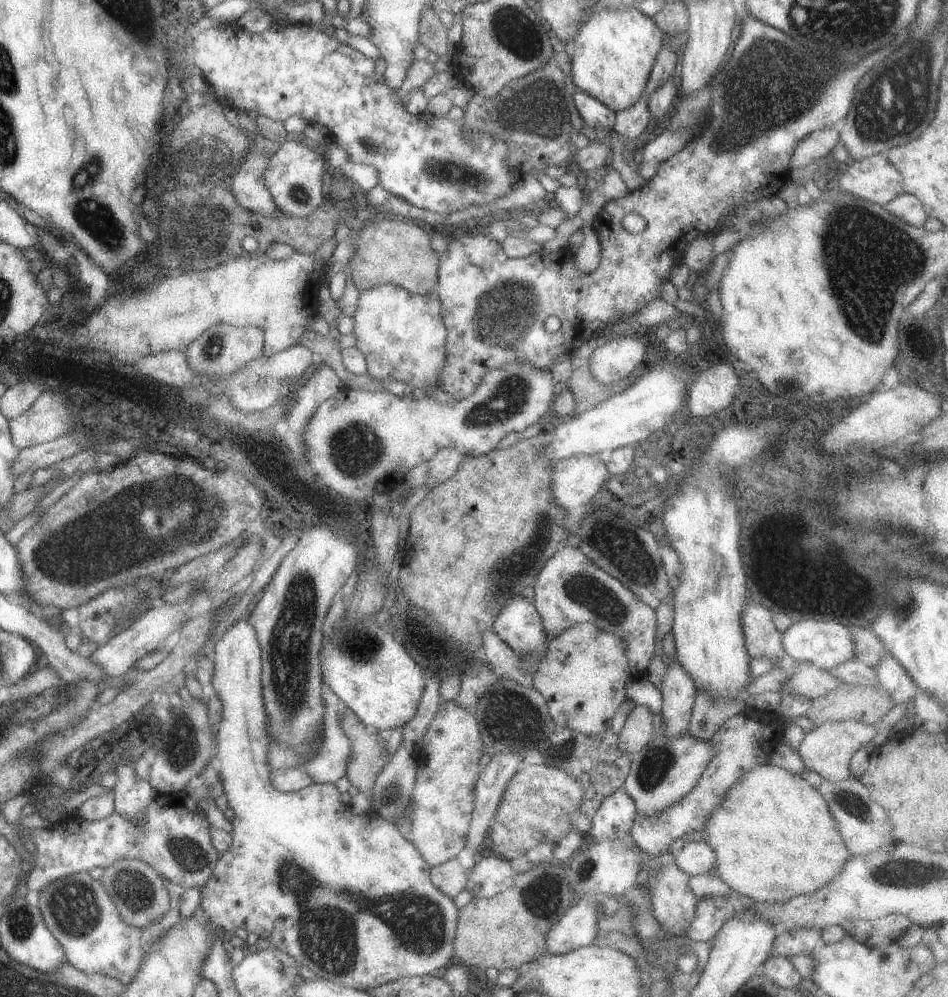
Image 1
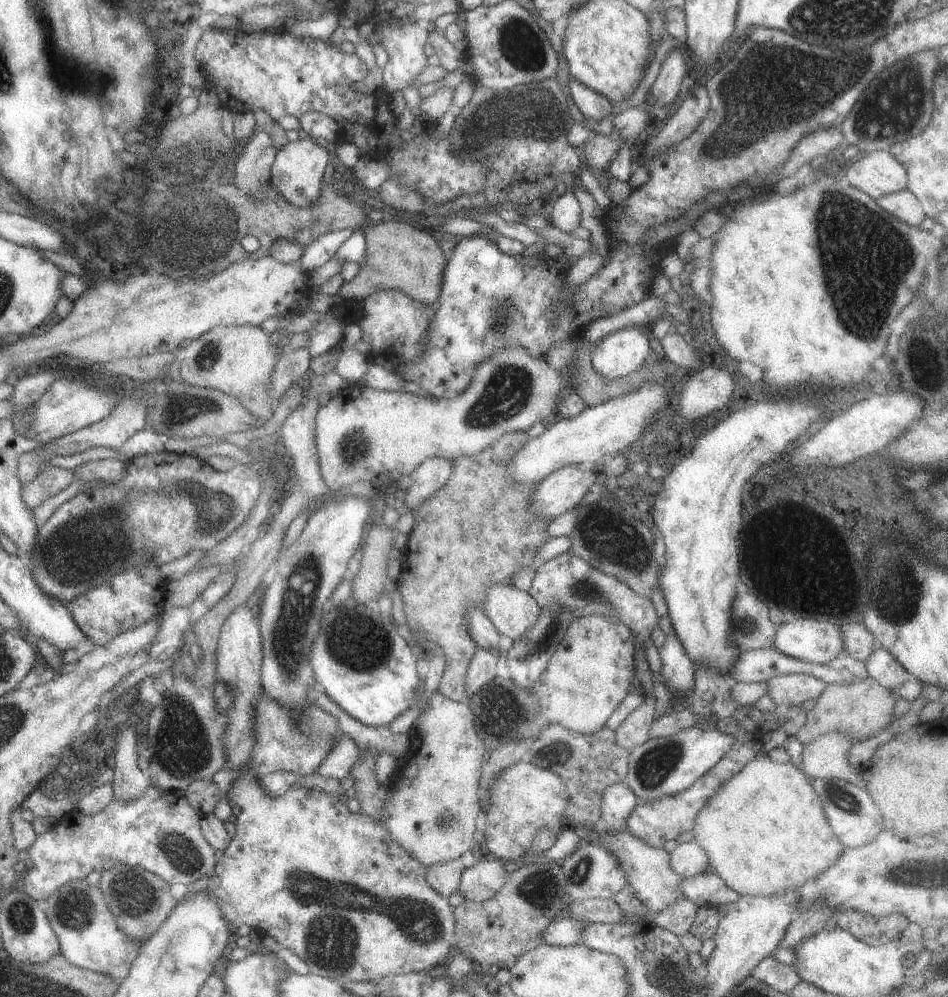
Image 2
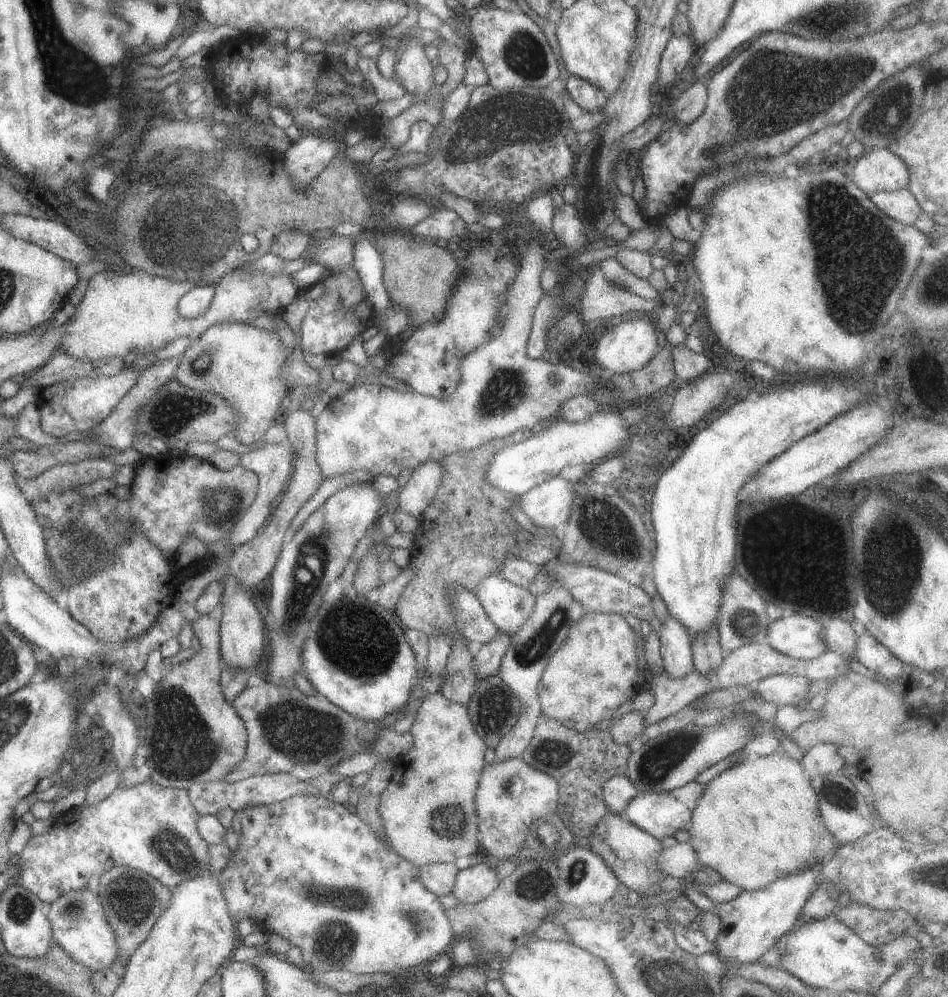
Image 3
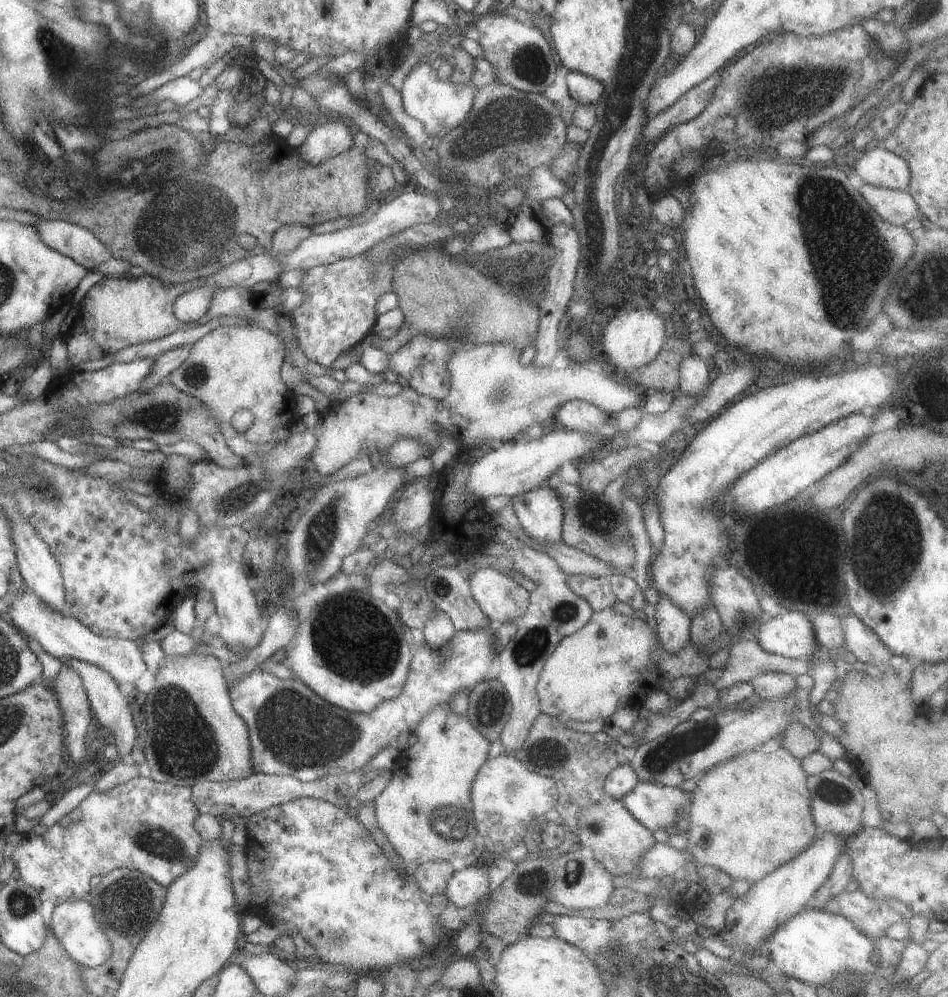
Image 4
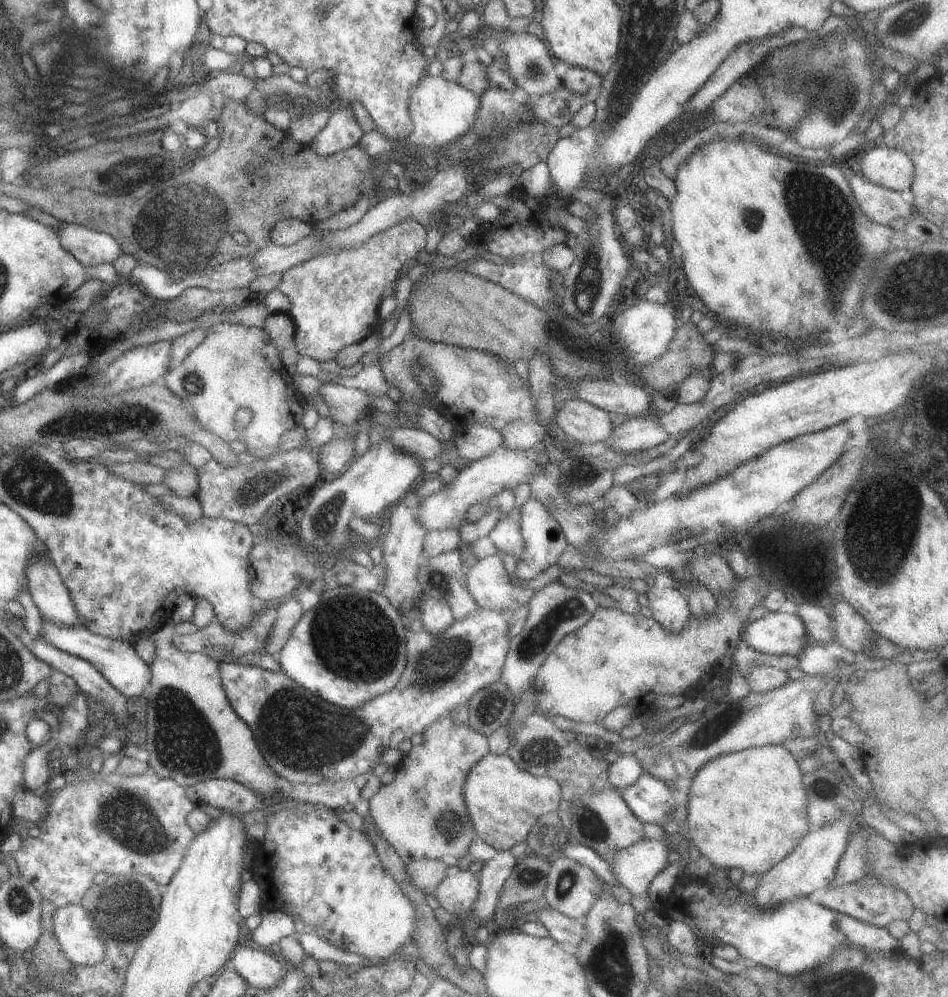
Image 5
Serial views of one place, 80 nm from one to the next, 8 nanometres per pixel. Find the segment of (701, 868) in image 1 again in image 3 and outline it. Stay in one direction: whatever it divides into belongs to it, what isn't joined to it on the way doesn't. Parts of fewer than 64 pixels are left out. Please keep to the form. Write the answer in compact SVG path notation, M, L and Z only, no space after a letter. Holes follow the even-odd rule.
M677 842L668 848L662 848L655 860L660 871L678 879L687 878L699 868L693 847L688 842Z

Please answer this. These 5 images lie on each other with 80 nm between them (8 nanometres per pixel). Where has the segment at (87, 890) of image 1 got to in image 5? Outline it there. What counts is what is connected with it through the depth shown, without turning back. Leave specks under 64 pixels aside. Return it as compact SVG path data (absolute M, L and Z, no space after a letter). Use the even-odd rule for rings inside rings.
M79 903L55 908L52 914L52 932L62 955L73 967L94 965L104 956L101 936L87 909Z

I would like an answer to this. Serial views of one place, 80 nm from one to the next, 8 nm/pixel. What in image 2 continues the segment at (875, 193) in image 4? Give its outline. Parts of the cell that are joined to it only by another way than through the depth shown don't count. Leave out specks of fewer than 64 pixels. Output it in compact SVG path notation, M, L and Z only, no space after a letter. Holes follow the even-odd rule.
M905 189L874 200L881 210L888 212L905 224L917 227L925 214L919 210L919 201Z

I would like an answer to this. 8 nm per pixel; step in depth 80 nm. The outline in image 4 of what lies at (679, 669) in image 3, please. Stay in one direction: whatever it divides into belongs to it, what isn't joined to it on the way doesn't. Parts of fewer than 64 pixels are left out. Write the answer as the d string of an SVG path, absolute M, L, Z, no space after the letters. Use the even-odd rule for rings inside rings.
M660 593L654 606L657 640L665 652L676 653L689 641L690 618Z

